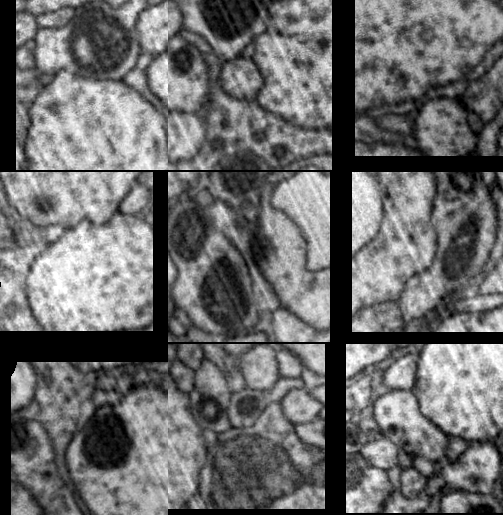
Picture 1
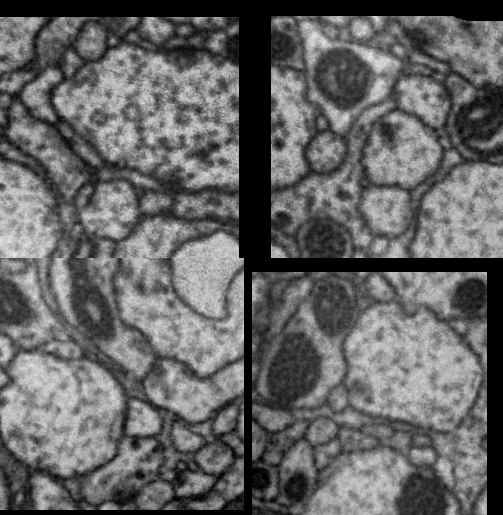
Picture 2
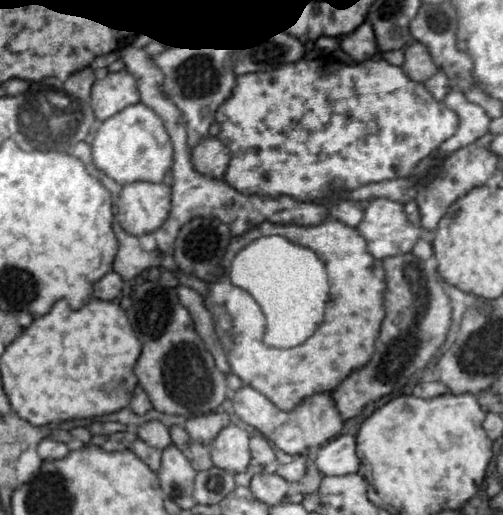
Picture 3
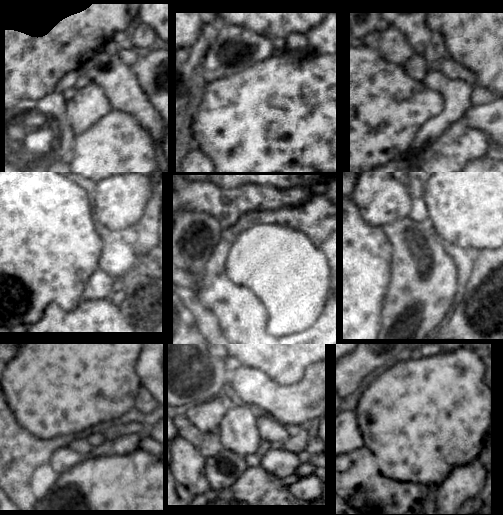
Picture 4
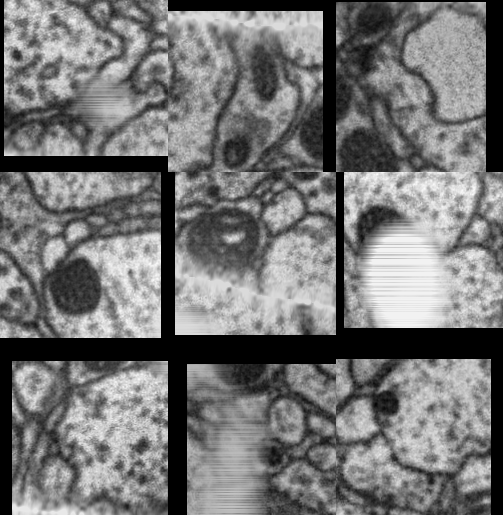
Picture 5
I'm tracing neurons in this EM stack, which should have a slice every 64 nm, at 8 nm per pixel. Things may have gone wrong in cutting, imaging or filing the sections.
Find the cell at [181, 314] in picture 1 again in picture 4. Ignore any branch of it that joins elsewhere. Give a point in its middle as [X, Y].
[145, 402]

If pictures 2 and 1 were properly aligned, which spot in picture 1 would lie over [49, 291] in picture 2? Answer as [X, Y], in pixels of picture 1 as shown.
[502, 245]

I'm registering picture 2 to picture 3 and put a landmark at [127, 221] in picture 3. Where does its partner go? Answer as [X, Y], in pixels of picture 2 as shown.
[403, 225]

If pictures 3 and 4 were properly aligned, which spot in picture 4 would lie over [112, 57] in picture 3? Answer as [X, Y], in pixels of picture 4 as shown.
[81, 70]

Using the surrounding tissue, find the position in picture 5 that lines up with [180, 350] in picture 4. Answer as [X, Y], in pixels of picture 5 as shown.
[365, 144]

